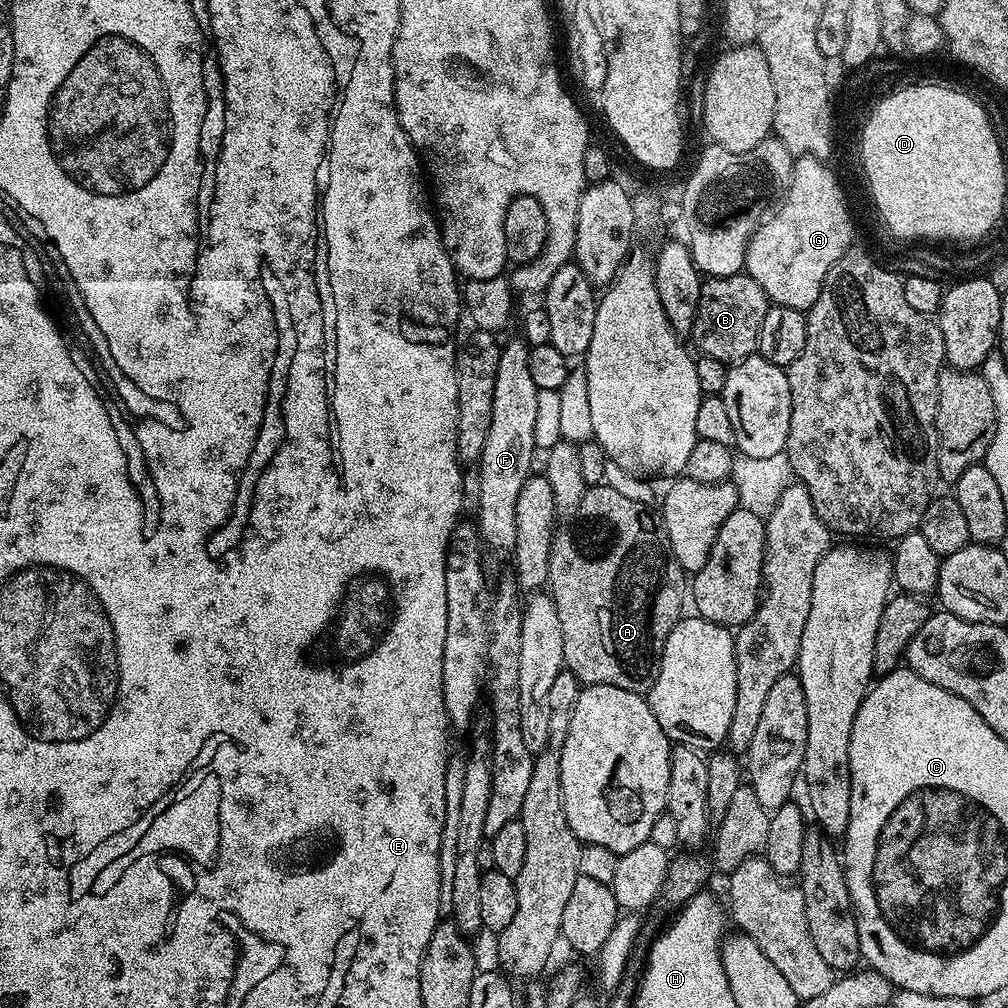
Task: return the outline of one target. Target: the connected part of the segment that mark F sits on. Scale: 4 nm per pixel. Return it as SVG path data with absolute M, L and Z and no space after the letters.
M522 338L504 340L498 358L498 378L494 378L494 406L490 414L490 434L486 434L486 446L482 446L482 454L478 461L481 472L479 483L479 505L474 513L480 538L485 549L493 548L496 552L511 553L516 546L518 526L514 522L514 510L518 506L518 494L522 494L522 486L533 475L532 455L538 452L536 446L536 422L538 420L538 394L540 389L534 386L534 378L530 374L529 345Z

